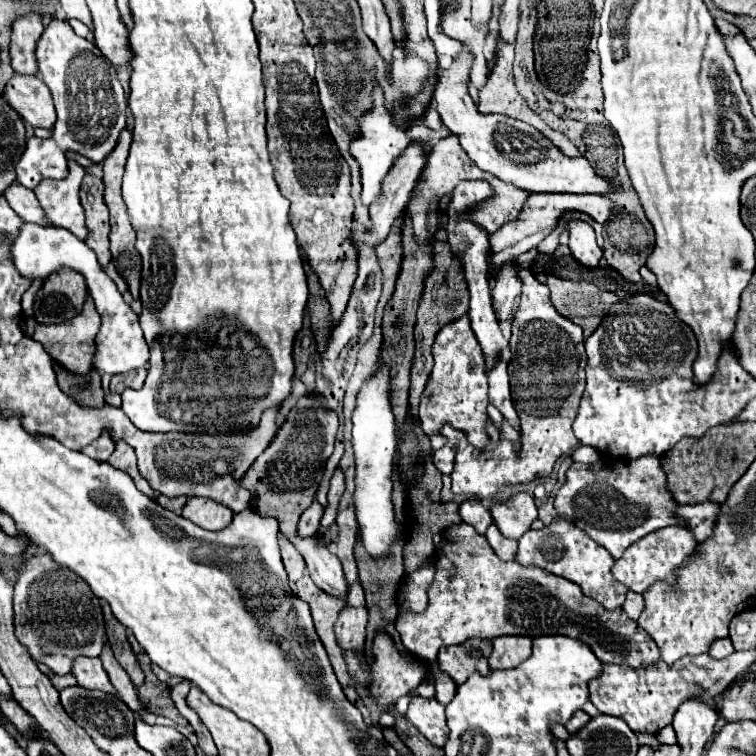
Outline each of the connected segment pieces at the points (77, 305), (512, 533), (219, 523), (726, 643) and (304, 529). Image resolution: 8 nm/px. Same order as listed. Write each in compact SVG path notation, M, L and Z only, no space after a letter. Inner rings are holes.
M72 269L52 273L36 295L34 317L38 323L62 323L82 311L88 289L84 277Z
M516 493L506 503L494 505L490 513L500 533L516 541L530 531L530 525L538 519L538 509L530 493Z
M190 497L188 503L184 505L182 517L200 525L202 529L208 531L218 531L228 527L228 523L232 521L232 511L212 499L204 499L204 497Z
M718 639L710 647L710 657L714 657L714 659L724 659L724 657L728 657L732 653L734 653L734 647L732 647L730 639Z
M314 501L304 513L302 513L302 517L300 517L300 521L298 521L298 535L316 535L318 533L318 527L320 527L320 517L324 515L324 507L318 503L318 501Z

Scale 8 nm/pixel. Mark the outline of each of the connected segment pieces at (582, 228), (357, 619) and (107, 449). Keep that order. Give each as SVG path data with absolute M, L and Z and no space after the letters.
M570 219L568 221L568 233L570 233L570 251L572 257L582 263L584 267L598 267L598 261L602 259L602 249L596 243L596 233L590 223L582 219Z
M344 605L340 609L334 631L342 649L356 649L356 651L364 649L366 621L368 621L366 605L360 605L360 607Z
M102 433L94 443L90 443L82 453L96 459L96 461L106 461L110 457L110 453L114 451L114 441L110 437L110 433Z

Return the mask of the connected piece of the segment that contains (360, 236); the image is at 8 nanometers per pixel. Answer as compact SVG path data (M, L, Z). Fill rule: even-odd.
M414 143L414 145L410 145L410 147L398 157L398 161L394 163L394 167L392 167L388 179L384 179L384 197L382 197L382 201L372 203L372 207L370 207L372 229L364 229L364 231L354 229L354 231L352 231L352 243L356 245L358 251L360 251L360 245L362 245L362 243L368 243L370 247L376 247L376 245L380 245L380 243L388 237L392 223L402 215L406 203L410 201L412 189L414 189L414 185L416 185L416 181L418 181L418 177L420 177L420 171L422 171L422 167L424 167L424 163L426 163L426 157L424 157L424 155L426 155L424 147L422 147L420 143Z

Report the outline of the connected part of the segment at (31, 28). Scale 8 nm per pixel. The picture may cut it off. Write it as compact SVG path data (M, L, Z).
M37 13L19 17L13 23L9 56L10 64L16 73L34 75L38 71L35 49L43 31L42 18Z

